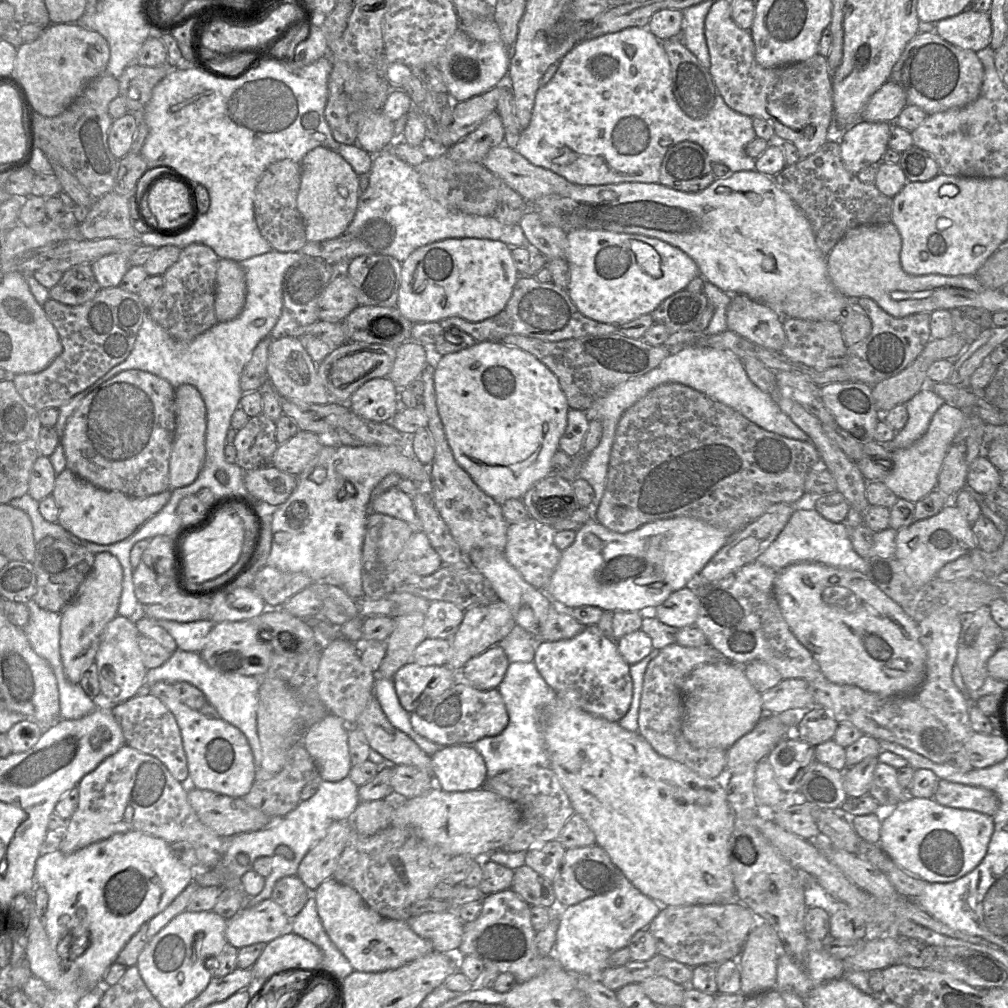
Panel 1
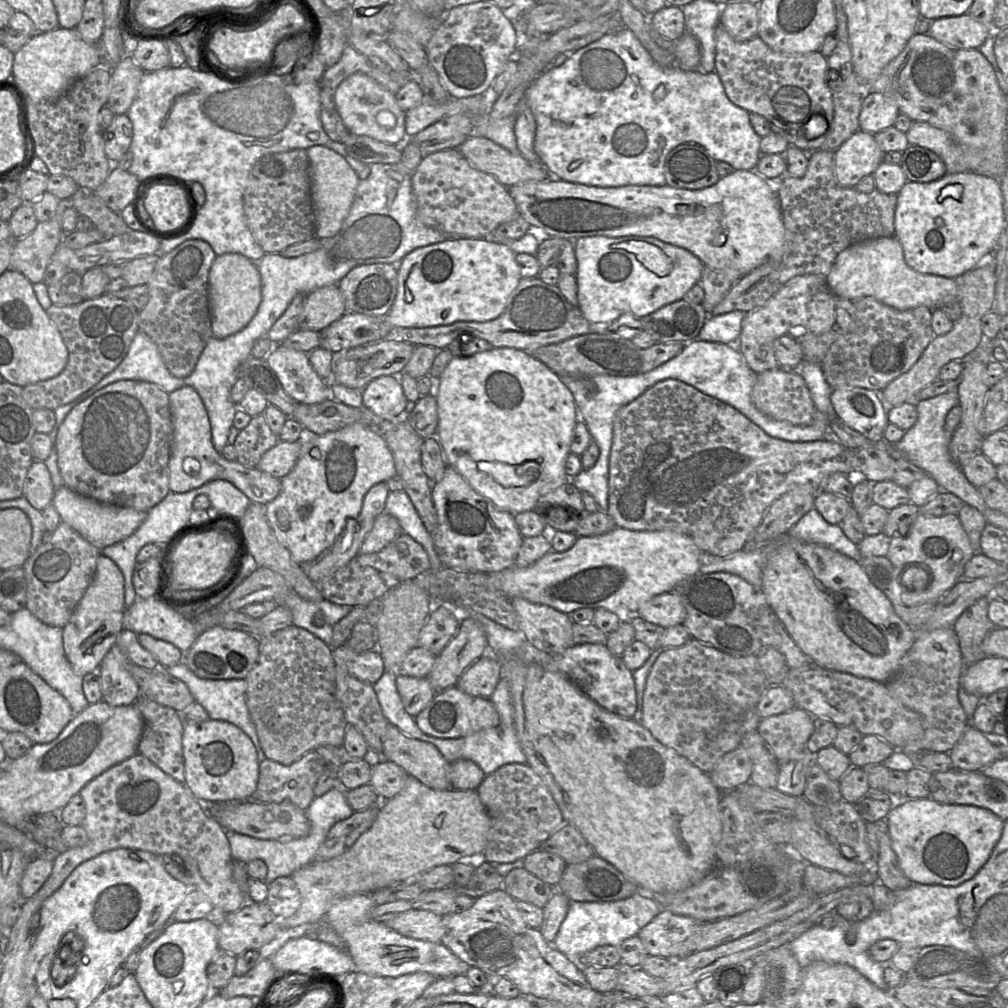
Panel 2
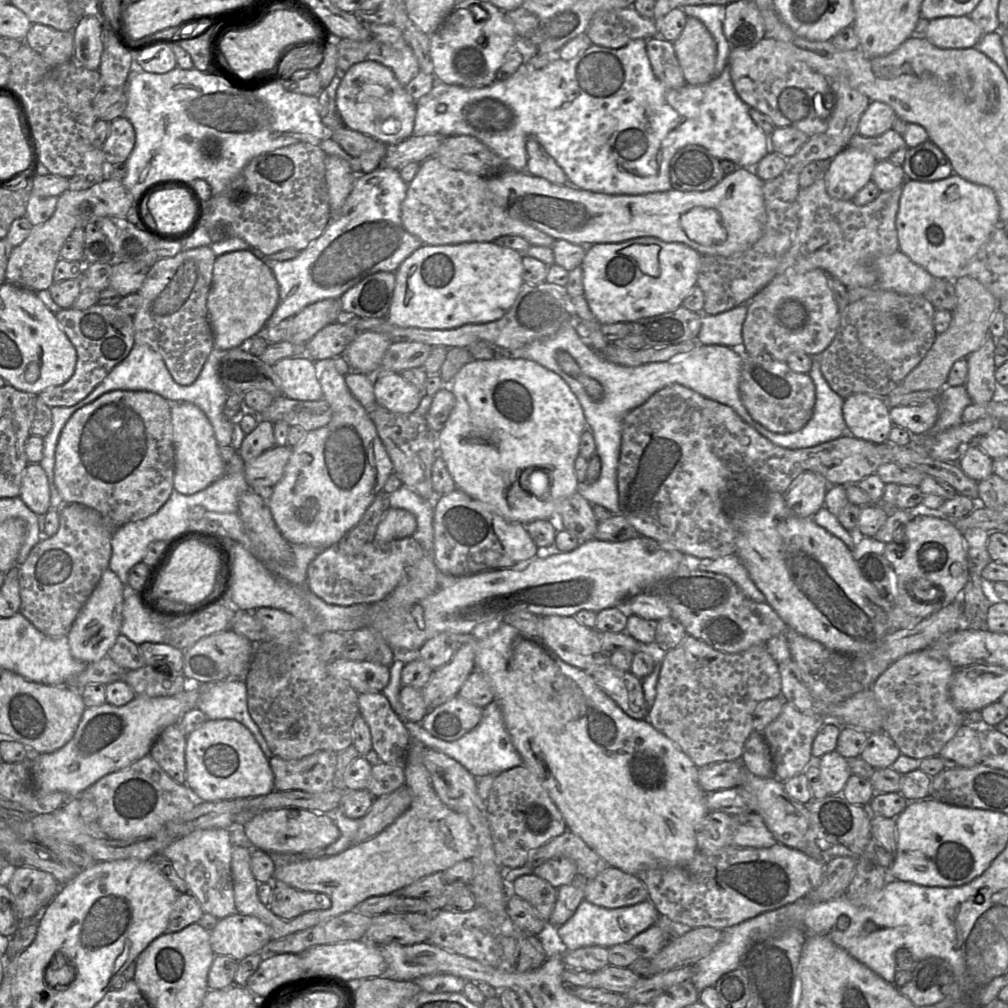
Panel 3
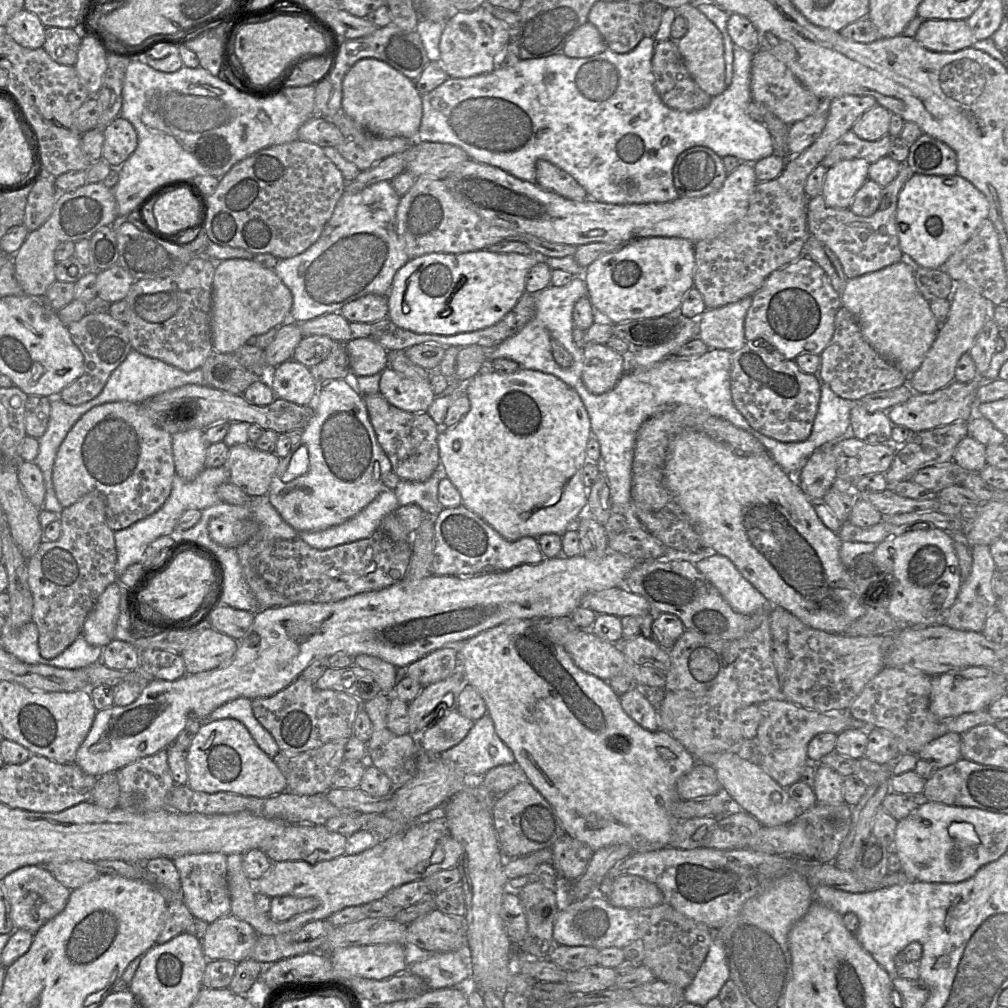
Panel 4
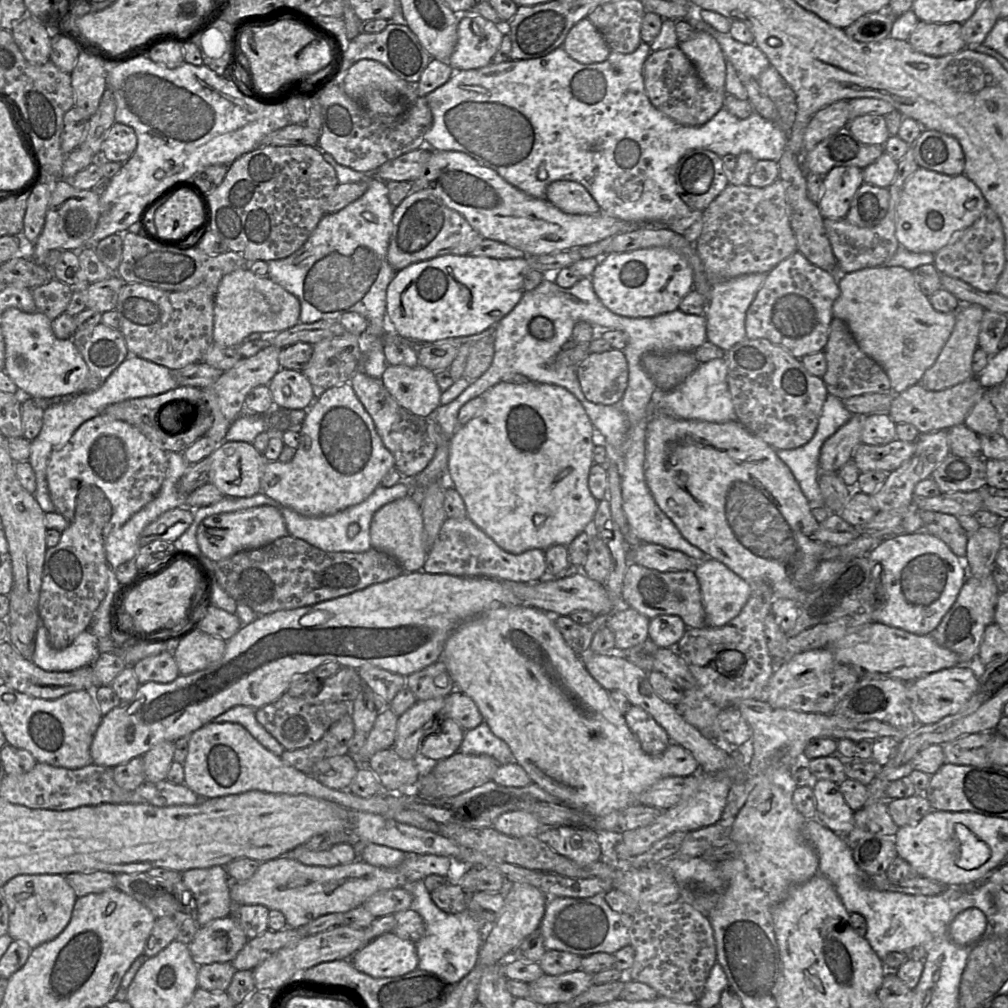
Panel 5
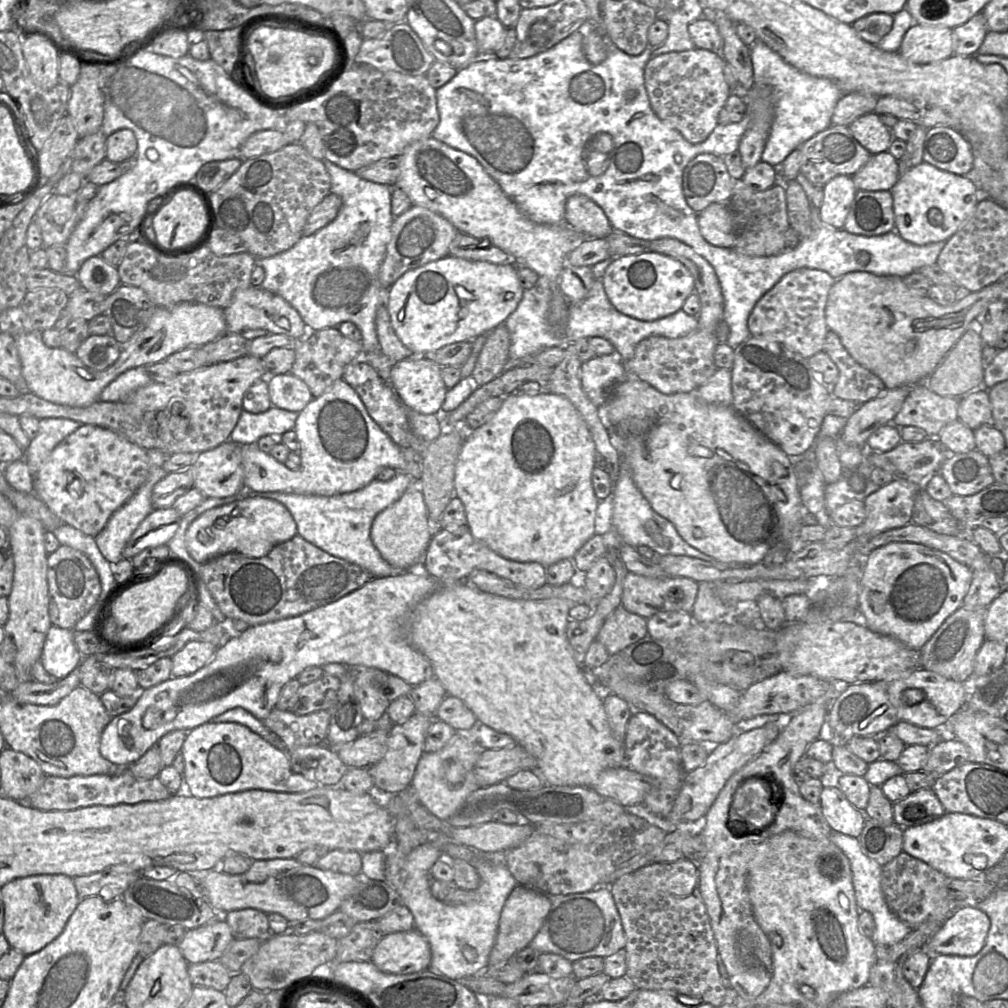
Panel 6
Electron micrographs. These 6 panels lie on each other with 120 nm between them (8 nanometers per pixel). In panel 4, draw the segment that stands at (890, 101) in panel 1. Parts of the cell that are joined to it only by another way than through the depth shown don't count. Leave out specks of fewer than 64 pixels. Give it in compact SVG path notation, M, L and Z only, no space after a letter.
M877 104L858 118L851 131L863 140L878 140L888 134L891 114L893 113Z

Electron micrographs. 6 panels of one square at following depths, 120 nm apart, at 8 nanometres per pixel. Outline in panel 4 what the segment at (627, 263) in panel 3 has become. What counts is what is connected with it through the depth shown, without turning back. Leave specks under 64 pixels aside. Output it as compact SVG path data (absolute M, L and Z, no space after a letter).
M676 237L640 238L624 243L619 250L596 259L584 269L582 276L594 309L606 315L613 324L657 318L679 311L684 296L694 287L694 244Z

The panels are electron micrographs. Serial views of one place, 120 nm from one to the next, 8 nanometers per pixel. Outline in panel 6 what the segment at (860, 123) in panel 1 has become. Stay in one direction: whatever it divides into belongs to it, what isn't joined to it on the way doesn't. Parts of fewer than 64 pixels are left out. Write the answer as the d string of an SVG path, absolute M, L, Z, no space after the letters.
M839 175L831 179L824 185L820 219L826 225L842 229L857 192L852 176Z

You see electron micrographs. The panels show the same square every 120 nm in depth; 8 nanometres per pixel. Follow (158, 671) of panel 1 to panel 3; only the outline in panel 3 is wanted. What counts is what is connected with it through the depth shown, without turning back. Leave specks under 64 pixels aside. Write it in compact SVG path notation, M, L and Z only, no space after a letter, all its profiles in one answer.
M230 679L198 685L197 706L209 720L233 719L254 736L265 757L274 755L247 706L247 689L243 679Z

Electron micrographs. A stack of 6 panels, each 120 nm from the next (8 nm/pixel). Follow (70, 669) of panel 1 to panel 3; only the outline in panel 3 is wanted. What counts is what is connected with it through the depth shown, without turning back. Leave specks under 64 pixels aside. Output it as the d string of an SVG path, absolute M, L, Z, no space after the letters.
M110 568L106 569L67 635L70 651L75 659L90 664L107 657L120 634L125 597L126 587Z

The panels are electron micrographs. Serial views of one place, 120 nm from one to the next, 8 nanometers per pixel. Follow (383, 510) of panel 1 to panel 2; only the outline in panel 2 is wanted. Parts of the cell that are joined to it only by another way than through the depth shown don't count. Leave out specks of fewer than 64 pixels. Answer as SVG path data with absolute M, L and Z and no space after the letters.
M404 490L389 492L383 513L395 517L402 532L410 535L423 546L428 554L431 570L438 570L443 566L435 550L433 535L427 531L410 497Z

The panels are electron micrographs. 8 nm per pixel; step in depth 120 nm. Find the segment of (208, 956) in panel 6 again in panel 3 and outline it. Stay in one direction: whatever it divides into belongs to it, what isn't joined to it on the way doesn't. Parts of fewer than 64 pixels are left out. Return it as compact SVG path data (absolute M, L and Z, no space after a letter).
M238 912L219 919L210 933L214 954L229 956L237 961L260 952L270 940L262 921Z

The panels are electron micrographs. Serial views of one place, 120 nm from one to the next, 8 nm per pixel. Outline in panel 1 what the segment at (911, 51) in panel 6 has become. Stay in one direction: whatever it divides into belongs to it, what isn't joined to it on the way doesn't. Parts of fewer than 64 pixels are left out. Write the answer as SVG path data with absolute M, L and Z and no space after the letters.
M968 7L955 16L938 21L935 32L961 49L977 52L989 46L992 25L989 13Z

